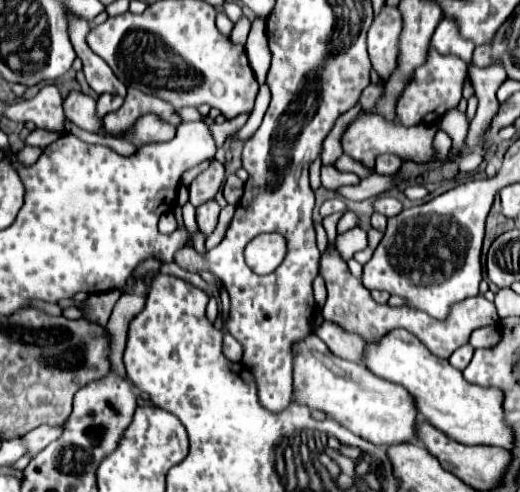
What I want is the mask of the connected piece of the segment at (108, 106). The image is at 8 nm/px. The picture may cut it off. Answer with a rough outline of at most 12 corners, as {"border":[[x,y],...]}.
{"border":[[104,93],[98,99],[96,113],[102,119],[106,113],[120,109],[120,95]]}

